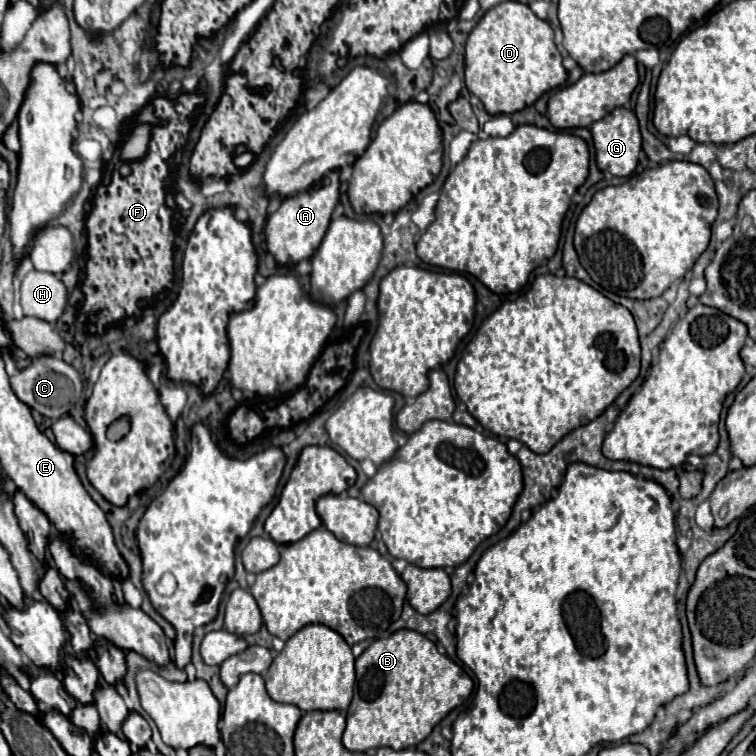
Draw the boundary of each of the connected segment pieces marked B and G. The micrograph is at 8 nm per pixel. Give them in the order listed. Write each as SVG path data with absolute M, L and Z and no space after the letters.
M400 629L386 639L374 641L356 659L356 687L346 717L342 743L348 751L366 751L378 747L390 747L398 751L414 747L430 735L430 731L436 727L440 719L444 719L454 707L466 701L470 693L472 679L460 665L456 665L450 657L442 655L426 635L410 629Z
M618 107L612 113L608 113L604 119L592 123L590 127L592 139L594 139L594 149L596 149L596 165L600 171L608 171L618 177L630 175L636 165L638 165L638 153L642 145L640 129L638 129L638 119L630 109Z

